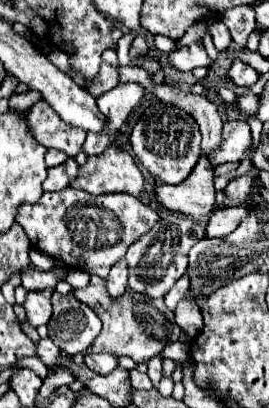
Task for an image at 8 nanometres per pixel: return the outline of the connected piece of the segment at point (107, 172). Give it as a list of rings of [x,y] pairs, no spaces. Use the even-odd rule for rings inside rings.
[[[107,147],[103,155],[89,157],[79,175],[71,181],[73,189],[83,189],[89,195],[129,193],[139,197],[145,189],[145,177],[135,159],[117,147]]]

